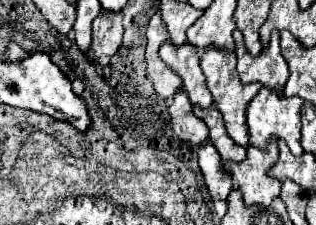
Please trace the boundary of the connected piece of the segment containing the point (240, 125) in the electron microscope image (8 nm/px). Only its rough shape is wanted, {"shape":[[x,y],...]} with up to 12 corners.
{"shape":[[204,49],[202,73],[228,135],[250,147],[246,107],[260,83],[242,83],[236,53]]}

